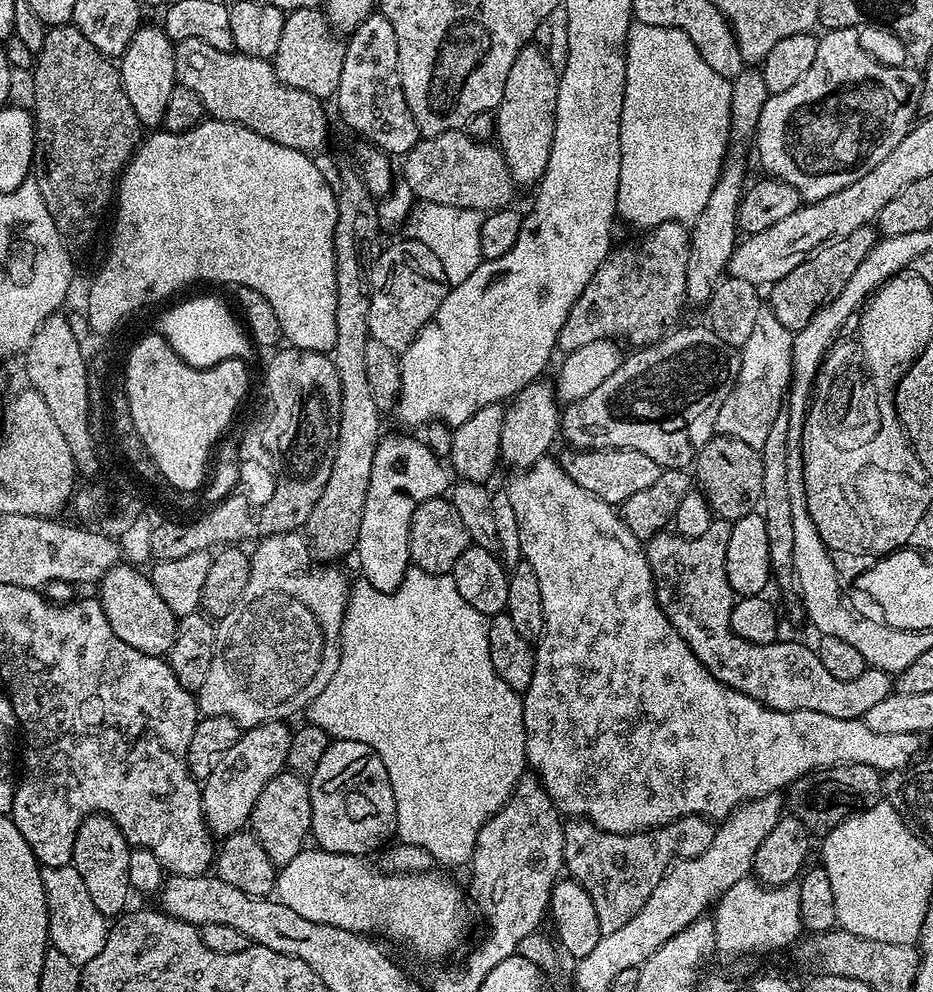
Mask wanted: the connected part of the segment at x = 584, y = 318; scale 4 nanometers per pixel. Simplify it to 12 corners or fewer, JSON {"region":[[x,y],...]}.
{"region":[[689,229],[617,243],[574,302],[561,353],[655,344],[686,304]]}

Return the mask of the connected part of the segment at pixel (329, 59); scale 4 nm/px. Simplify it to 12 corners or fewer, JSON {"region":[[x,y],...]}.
{"region":[[320,8],[285,15],[270,63],[286,86],[332,98],[345,41]]}

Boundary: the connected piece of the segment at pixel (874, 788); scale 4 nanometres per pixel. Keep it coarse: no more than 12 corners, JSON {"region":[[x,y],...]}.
{"region":[[835,764],[799,776],[787,811],[827,834],[881,803],[874,766]]}

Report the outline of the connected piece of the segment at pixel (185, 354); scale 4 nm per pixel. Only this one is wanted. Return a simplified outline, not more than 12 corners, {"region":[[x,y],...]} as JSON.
{"region":[[196,296],[160,320],[197,370],[247,361],[254,344],[220,300]]}

